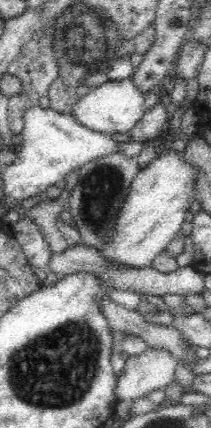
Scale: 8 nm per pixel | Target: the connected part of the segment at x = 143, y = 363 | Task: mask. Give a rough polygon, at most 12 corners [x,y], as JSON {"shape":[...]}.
{"shape":[[148,347],[117,375],[118,403],[133,402],[174,381],[178,361]]}

